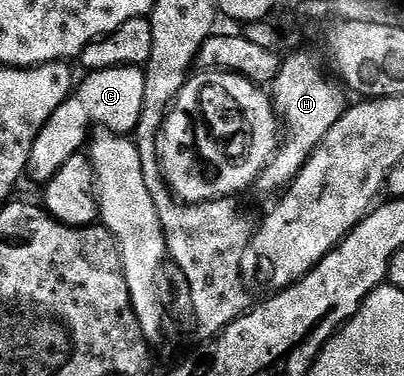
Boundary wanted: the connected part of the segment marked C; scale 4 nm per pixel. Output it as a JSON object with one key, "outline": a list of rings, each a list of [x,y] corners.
{"outline":[[[120,66],[119,68],[111,68],[110,70],[95,70],[84,75],[85,79],[80,79],[79,85],[74,89],[73,93],[70,94],[69,99],[67,99],[62,106],[55,108],[55,112],[51,116],[51,120],[47,120],[47,124],[43,124],[43,132],[39,132],[39,136],[35,140],[35,148],[31,148],[31,160],[29,161],[29,169],[27,171],[28,177],[31,179],[34,178],[38,184],[44,184],[55,176],[55,172],[59,172],[59,168],[63,168],[63,164],[67,164],[67,160],[71,160],[71,156],[82,153],[86,149],[87,143],[90,141],[91,133],[89,134],[89,129],[92,128],[93,122],[100,128],[102,131],[119,134],[122,136],[129,136],[134,133],[141,119],[141,113],[143,112],[143,96],[145,95],[145,71],[142,67],[139,66]]]}

